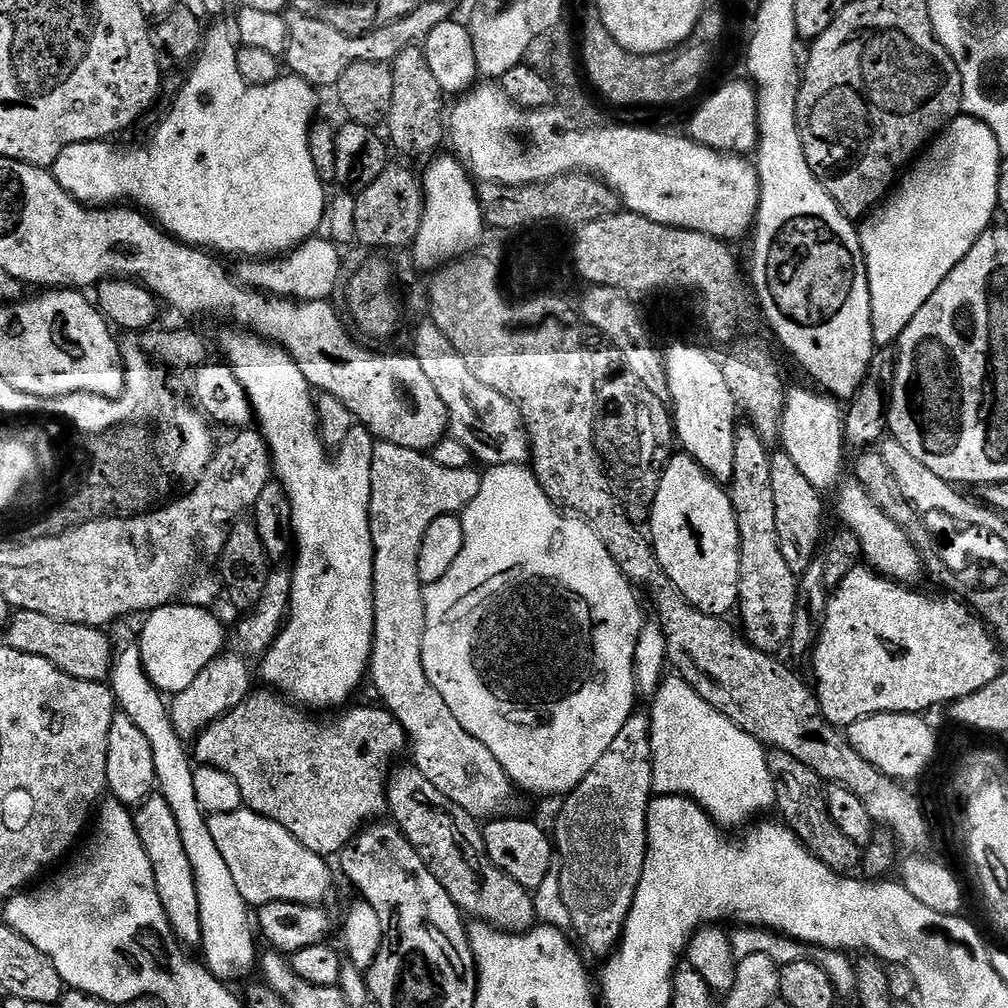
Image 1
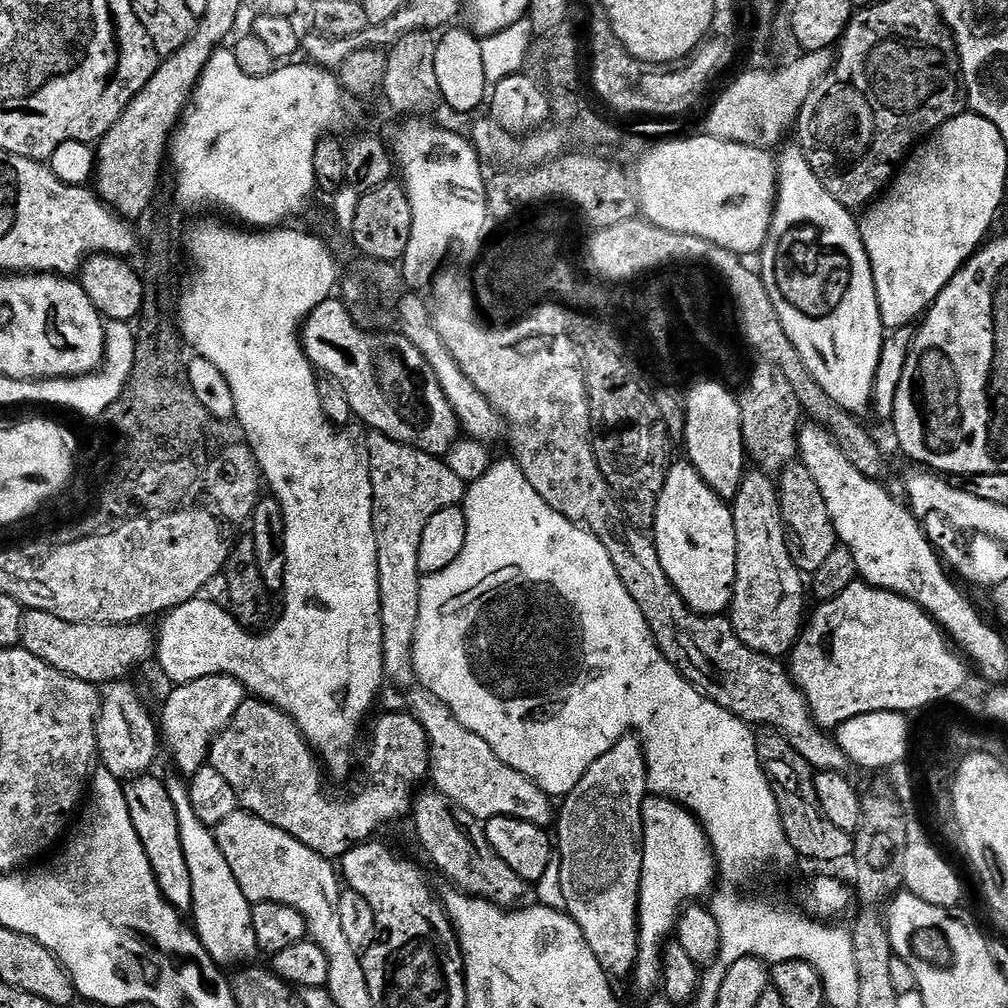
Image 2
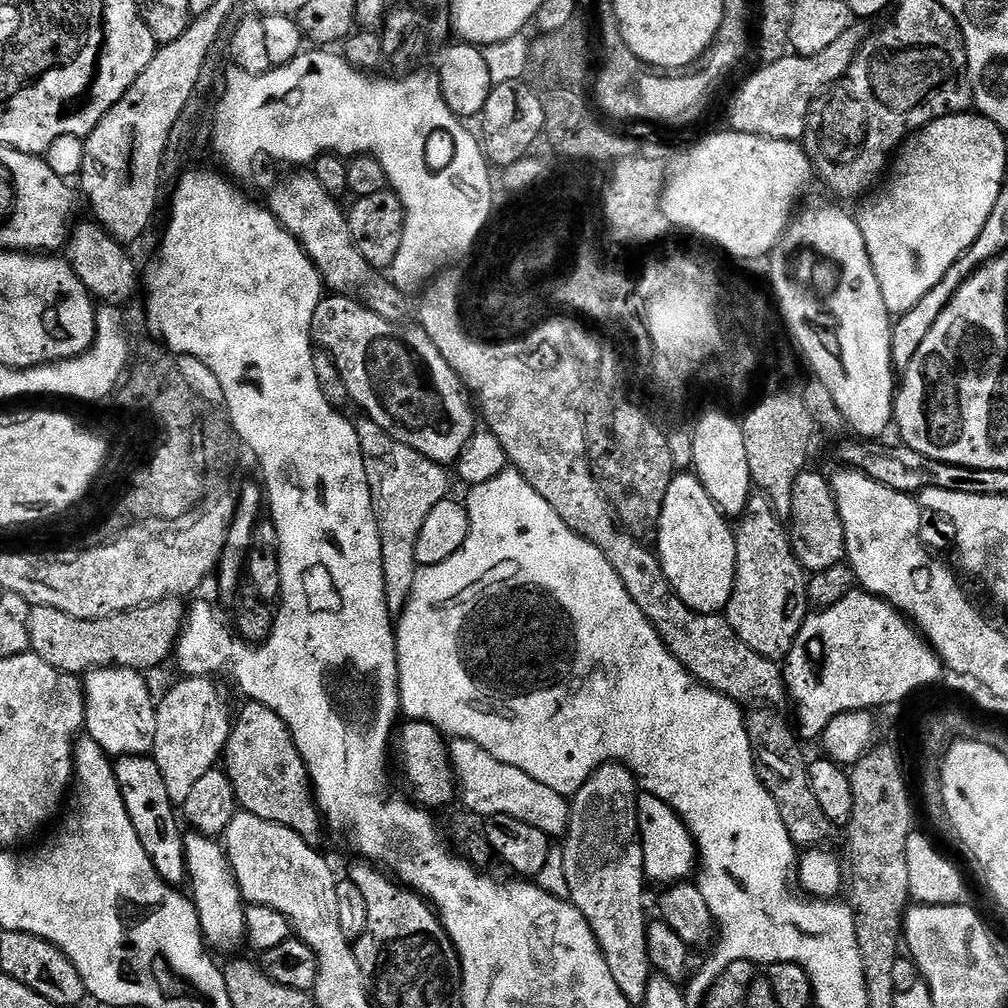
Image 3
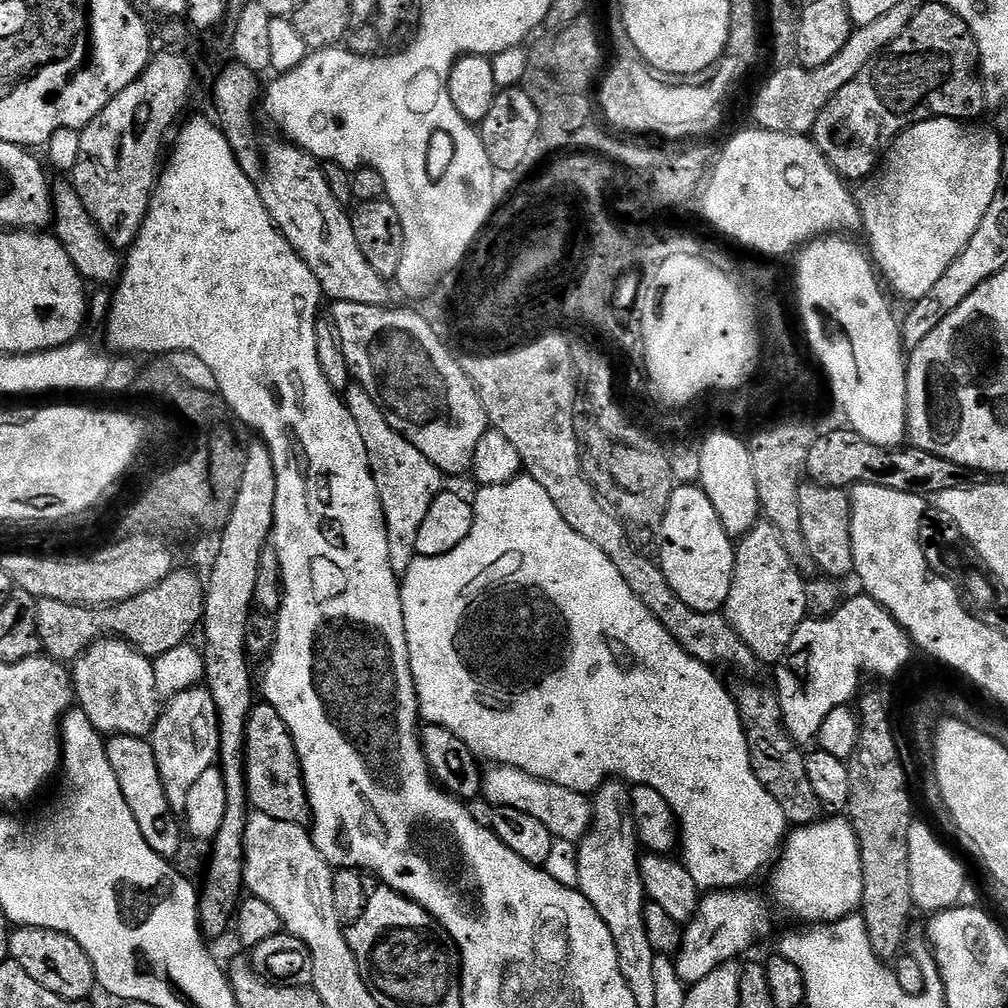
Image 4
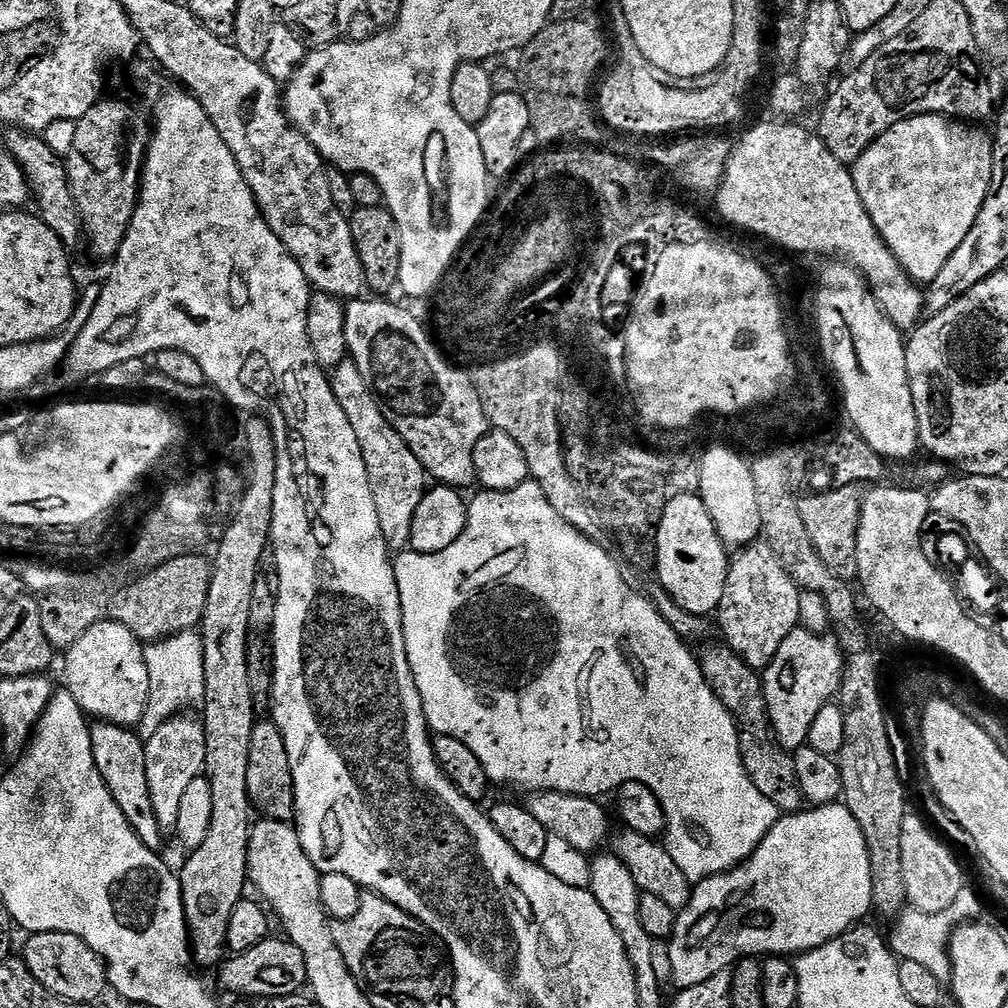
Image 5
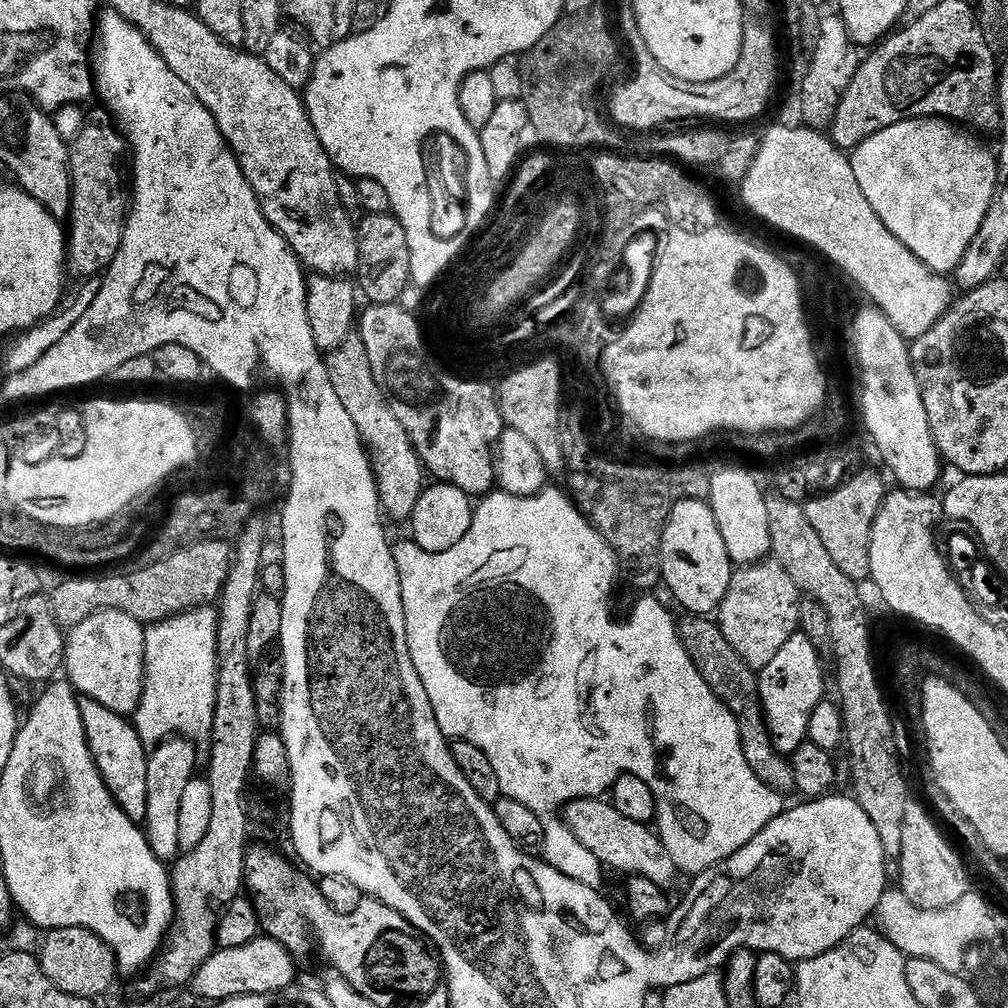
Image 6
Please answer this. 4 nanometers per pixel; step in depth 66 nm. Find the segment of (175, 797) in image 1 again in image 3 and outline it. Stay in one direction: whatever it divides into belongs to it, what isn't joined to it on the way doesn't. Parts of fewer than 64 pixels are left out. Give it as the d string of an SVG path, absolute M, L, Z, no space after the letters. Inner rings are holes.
M192 830L184 837L184 857L188 863L187 883L192 884L190 899L196 905L196 913L200 919L200 928L209 949L236 954L246 944L246 918L244 909L246 901L240 894L236 874L232 871L232 863L228 861L228 853L223 843L211 836Z

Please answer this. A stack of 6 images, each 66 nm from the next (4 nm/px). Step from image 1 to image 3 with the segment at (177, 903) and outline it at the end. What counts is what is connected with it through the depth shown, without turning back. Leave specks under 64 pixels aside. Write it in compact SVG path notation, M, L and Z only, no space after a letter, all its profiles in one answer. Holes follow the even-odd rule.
M122 756L115 761L114 767L122 790L122 802L126 802L126 814L130 814L130 822L134 830L138 830L142 846L150 862L154 862L154 870L158 870L161 880L168 885L183 885L188 878L188 863L184 857L185 833L180 832L180 824L176 821L178 808L166 791L166 782L162 782L162 770L158 770L156 761L148 756Z

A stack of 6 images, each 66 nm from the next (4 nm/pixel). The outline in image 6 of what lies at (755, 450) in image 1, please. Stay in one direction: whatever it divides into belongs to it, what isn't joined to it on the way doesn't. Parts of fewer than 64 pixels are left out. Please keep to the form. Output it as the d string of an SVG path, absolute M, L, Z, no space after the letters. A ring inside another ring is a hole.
M761 562L740 566L732 573L732 581L726 590L726 598L722 598L718 609L718 623L726 642L734 646L734 650L753 668L753 670L762 670L774 662L778 650L790 642L790 638L797 635L800 627L800 601L802 593L799 586L782 570L779 564L775 562Z

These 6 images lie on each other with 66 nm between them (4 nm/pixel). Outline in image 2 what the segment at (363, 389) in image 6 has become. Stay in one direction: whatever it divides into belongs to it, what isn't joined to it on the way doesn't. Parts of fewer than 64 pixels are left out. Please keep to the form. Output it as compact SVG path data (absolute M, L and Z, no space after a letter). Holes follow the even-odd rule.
M381 432L367 433L366 447L370 462L372 483L372 525L378 542L378 590L380 591L380 613L382 614L382 646L384 647L384 670L389 681L396 684L413 683L412 647L418 622L418 598L422 574L418 570L418 545L422 543L422 530L426 522L438 514L438 510L457 507L463 501L466 481L458 478L454 470L439 456L431 456L416 448L394 442Z

